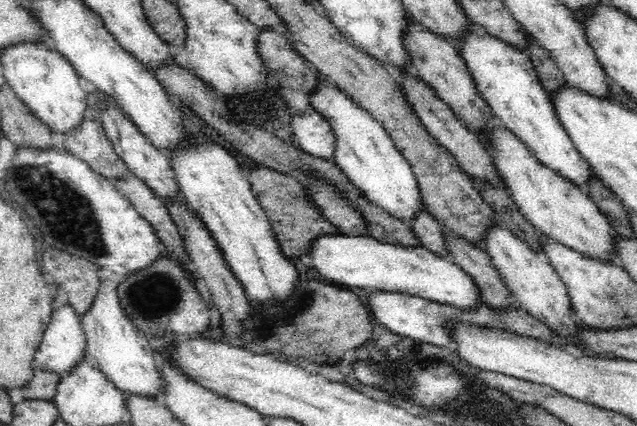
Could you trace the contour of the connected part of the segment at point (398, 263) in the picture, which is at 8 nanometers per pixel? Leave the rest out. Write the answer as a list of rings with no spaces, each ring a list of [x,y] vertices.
[[[319,234],[311,240],[307,254],[313,258],[313,268],[328,280],[329,284],[343,286],[358,286],[367,290],[389,290],[395,293],[407,293],[421,298],[427,298],[433,302],[451,305],[457,309],[474,312],[481,305],[485,305],[482,299],[482,290],[477,282],[467,271],[453,262],[451,257],[439,257],[425,247],[405,247],[387,244],[369,236],[347,236],[343,234]]]

